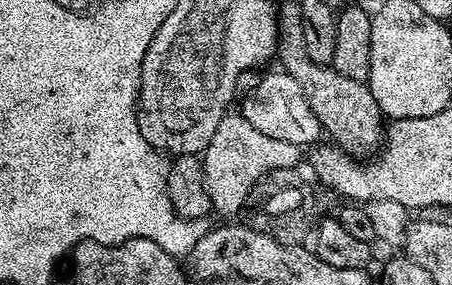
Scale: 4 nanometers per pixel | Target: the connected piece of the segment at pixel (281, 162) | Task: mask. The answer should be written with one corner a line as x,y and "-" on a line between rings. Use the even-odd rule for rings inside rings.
236,112
226,115
216,128
202,161
205,166
205,188
211,207
222,214
238,215
245,209
255,184
273,172
291,171
300,160
301,145
281,142
256,130
247,119

